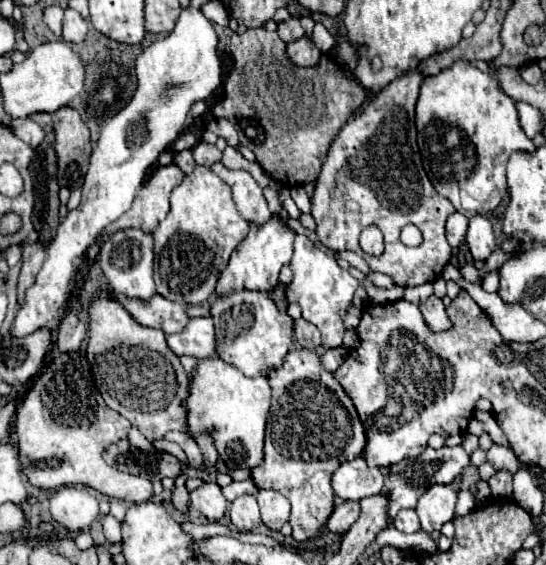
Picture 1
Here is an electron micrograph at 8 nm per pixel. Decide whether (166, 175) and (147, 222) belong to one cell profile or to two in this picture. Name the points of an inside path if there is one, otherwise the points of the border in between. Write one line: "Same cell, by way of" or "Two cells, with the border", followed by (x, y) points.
Same cell, by way of (151, 198)

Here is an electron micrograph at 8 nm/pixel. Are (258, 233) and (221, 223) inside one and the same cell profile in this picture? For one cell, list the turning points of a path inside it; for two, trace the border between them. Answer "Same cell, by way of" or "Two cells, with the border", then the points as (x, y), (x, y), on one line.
Two cells, with the border (214, 295), (219, 276), (227, 267), (233, 250), (247, 237), (250, 223)

